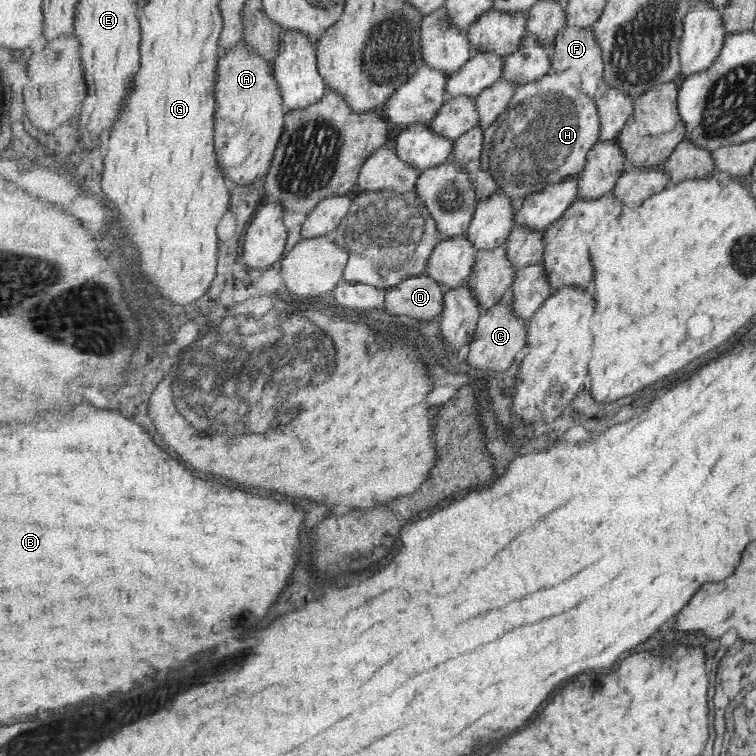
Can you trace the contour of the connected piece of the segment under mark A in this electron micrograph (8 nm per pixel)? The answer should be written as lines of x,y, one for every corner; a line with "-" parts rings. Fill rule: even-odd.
244,39
220,57
217,74
220,75
220,80
217,81
216,156
220,159
227,182
232,190
237,192
238,188
256,184
262,181
259,178
267,176
281,137
284,136
287,112
279,82
277,82
274,62
263,58

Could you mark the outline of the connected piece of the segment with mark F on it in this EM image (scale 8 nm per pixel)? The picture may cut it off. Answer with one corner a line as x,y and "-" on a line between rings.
567,26
552,48
552,72
574,71
582,81
581,90
593,95
604,79
604,51
593,27

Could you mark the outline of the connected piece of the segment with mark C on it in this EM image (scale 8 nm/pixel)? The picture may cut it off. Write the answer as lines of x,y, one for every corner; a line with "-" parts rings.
509,296
506,297
480,317
475,337
470,343
470,350
466,358
467,364
477,370
485,370
490,379
498,377
499,372
505,372
513,366
519,350
528,346
529,332
527,329
528,321
515,316
513,300

